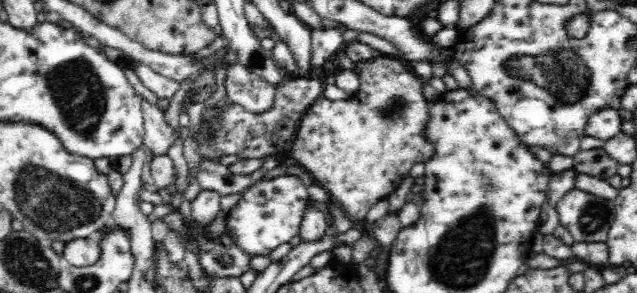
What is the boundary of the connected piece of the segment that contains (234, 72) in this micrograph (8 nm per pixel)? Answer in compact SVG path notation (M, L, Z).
M237 62L227 68L225 90L231 102L255 114L270 110L276 96L275 86Z

